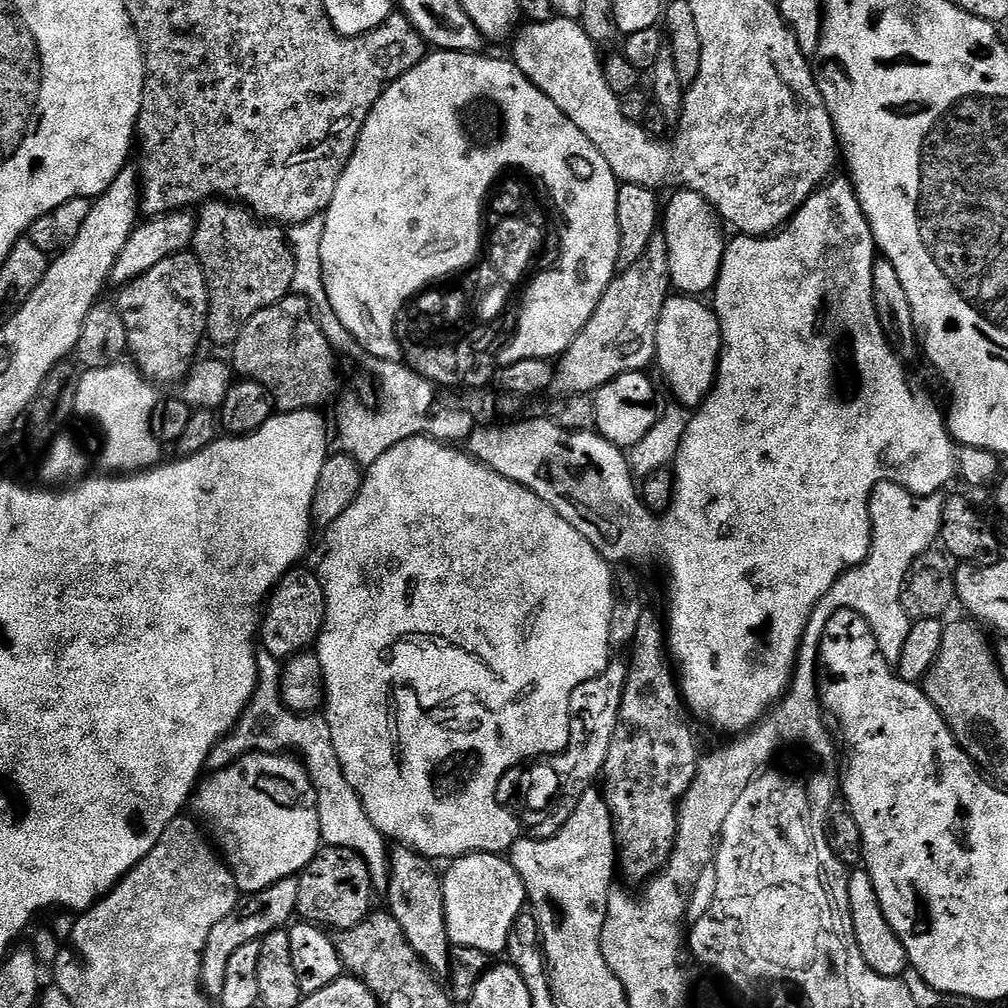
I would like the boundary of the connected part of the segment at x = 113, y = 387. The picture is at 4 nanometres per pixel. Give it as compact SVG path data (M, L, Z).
M119 360L113 366L102 369L85 369L79 380L74 411L77 417L94 420L102 428L104 446L100 454L101 471L106 474L131 475L134 472L147 471L161 461L162 446L154 438L152 420L154 410L160 401L159 389L141 375L138 368L129 361Z

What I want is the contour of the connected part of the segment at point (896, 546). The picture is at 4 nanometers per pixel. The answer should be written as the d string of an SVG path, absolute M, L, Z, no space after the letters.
M887 478L881 480L878 486L874 486L868 503L872 519L870 554L857 568L851 568L848 572L842 573L840 578L834 582L832 589L818 602L808 623L808 628L804 631L804 640L800 644L800 655L796 657L796 671L792 677L792 687L788 689L788 695L784 697L788 701L788 724L792 724L794 731L799 733L804 731L808 734L817 731L826 739L833 751L837 749L838 736L822 707L820 684L818 683L820 641L824 638L824 628L828 625L828 619L839 608L849 608L862 614L872 625L872 633L878 642L881 654L888 659L889 664L899 665L902 658L902 646L906 646L906 634L910 634L914 623L902 602L908 571L912 569L912 563L923 552L929 551L937 543L940 535L945 497L940 494L915 496L914 493L907 492L904 488L907 487L903 483L893 482Z

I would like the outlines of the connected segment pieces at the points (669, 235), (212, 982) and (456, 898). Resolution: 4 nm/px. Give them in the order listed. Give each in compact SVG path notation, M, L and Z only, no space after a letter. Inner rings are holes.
M676 190L666 200L662 214L662 235L668 242L670 274L673 289L680 292L711 293L720 277L720 267L726 247L725 225L716 213L716 207L702 194L687 190Z
M287 876L274 882L274 886L266 890L247 893L237 900L236 908L230 910L230 914L226 914L226 918L222 918L222 922L218 922L214 930L210 930L200 971L200 983L209 997L219 998L222 994L222 986L226 982L226 965L234 955L234 950L238 950L238 946L246 946L246 942L255 940L261 941L266 934L281 931L293 923L297 915L299 885L300 881L296 876Z
M471 852L468 856L453 859L447 865L448 873L442 876L444 905L446 906L446 930L453 945L474 946L474 950L486 950L489 954L503 953L508 946L510 930L521 912L525 911L528 892L511 859L495 852Z

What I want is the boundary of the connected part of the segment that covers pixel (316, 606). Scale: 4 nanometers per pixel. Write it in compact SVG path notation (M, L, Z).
M297 566L287 572L273 588L262 612L258 640L263 651L287 658L311 649L324 628L324 602L324 587L315 571L307 572L304 566Z

